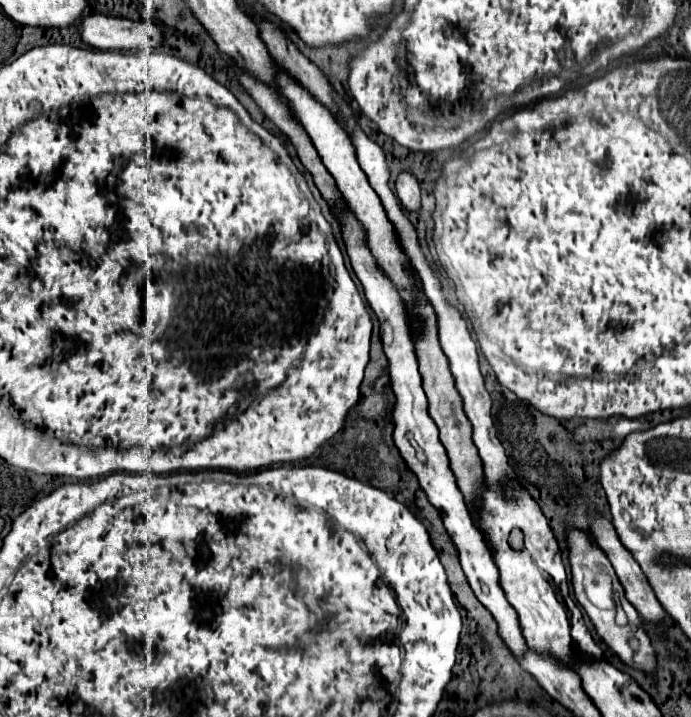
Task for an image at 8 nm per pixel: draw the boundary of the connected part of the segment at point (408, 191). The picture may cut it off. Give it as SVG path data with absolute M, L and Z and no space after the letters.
M408 172L398 174L398 178L396 178L396 194L398 194L404 208L408 208L410 212L420 210L420 184L412 174L408 174Z

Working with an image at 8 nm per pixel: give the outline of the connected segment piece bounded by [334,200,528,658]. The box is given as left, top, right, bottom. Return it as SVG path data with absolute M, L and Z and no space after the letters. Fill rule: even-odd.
M340 200L340 208L334 208L340 216L340 226L342 226L342 238L346 242L346 252L350 256L352 268L356 272L356 276L360 278L368 304L374 310L374 314L380 320L380 336L382 336L382 344L384 344L384 352L388 356L388 364L390 364L390 378L392 378L392 388L396 394L396 406L394 406L394 422L396 422L396 430L394 430L394 442L404 458L404 462L408 464L408 468L416 474L422 490L426 492L428 500L440 510L444 526L448 530L448 534L452 536L458 552L460 552L460 564L462 570L476 594L476 598L490 610L490 614L494 616L496 624L498 624L498 634L502 636L504 644L510 648L510 652L518 658L522 656L522 652L526 652L526 640L522 636L522 628L518 624L518 614L514 612L514 608L510 608L502 588L500 588L500 580L498 580L498 568L492 560L490 548L484 542L484 536L478 532L478 528L472 522L472 516L464 504L462 492L456 486L456 478L450 470L448 464L448 456L446 450L438 438L438 426L434 424L434 420L428 416L428 402L426 402L426 394L422 390L422 376L418 372L418 358L414 354L414 340L410 334L410 328L406 324L406 310L402 306L402 298L396 290L396 286L392 284L392 280L386 276L386 272L378 266L378 260L374 258L374 254L370 252L368 246L368 238L366 238L366 228L364 224L356 218L356 214L348 208L348 204L342 204ZM410 436L412 440L418 444L418 448L424 454L424 460L418 458L416 448L410 444Z

